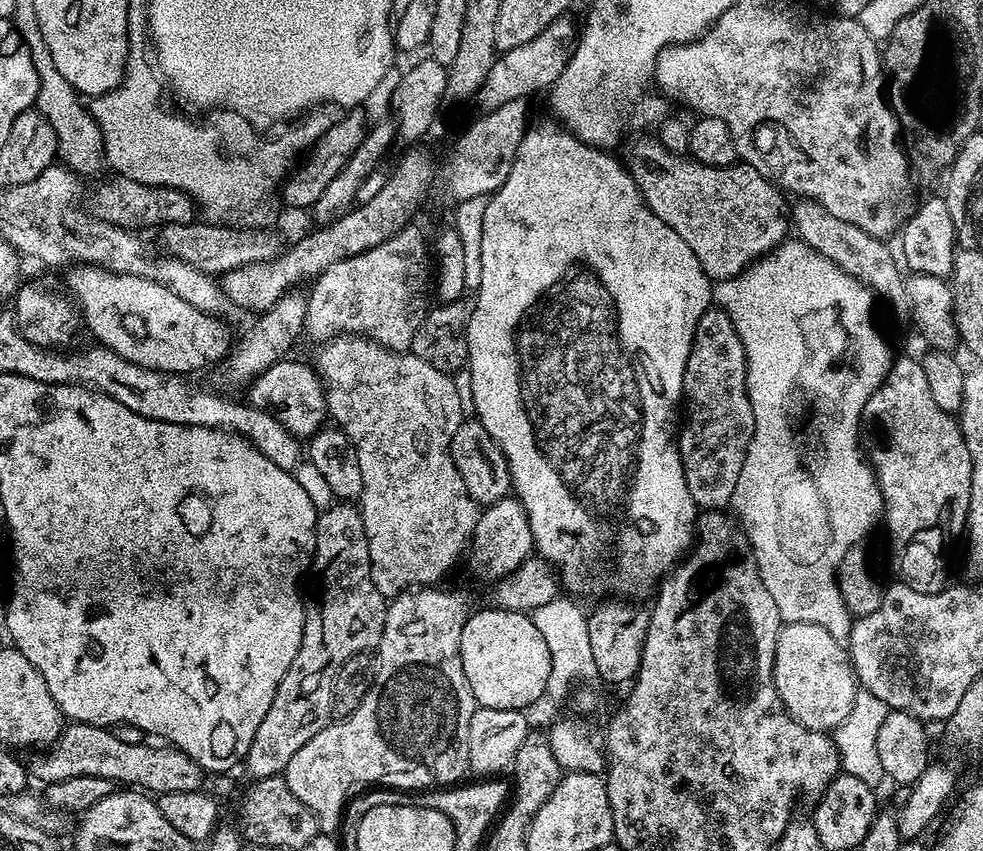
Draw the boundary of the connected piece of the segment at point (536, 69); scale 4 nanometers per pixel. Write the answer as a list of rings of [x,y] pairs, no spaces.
[[[568,16],[560,17],[542,34],[538,34],[537,38],[497,57],[476,95],[476,102],[479,102],[483,111],[492,111],[498,106],[505,105],[506,102],[527,99],[531,97],[532,92],[544,88],[546,90],[555,85],[578,41],[577,25],[575,28],[571,20],[572,18]]]

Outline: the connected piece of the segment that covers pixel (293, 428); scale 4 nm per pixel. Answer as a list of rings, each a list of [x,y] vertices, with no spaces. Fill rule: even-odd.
[[[291,358],[280,360],[252,380],[247,388],[247,403],[254,408],[263,408],[275,420],[282,422],[282,426],[286,426],[288,433],[294,437],[299,437],[304,427],[305,437],[315,436],[322,427],[321,422],[329,419],[324,381],[309,363],[300,363]],[[316,419],[324,421],[318,422]]]

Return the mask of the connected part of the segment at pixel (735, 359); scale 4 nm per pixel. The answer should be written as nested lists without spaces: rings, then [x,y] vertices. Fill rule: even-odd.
[[[709,307],[698,318],[684,371],[682,400],[685,405],[688,403],[688,417],[683,417],[678,443],[686,486],[701,509],[727,509],[754,434],[754,410],[746,386],[744,347],[734,322],[721,308]]]

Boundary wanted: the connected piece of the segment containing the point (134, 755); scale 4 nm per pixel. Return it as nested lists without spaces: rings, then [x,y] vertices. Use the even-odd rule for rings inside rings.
[[[69,723],[60,733],[55,744],[47,749],[45,756],[40,756],[30,764],[33,777],[44,780],[45,785],[53,784],[66,778],[106,778],[120,786],[135,786],[148,794],[161,792],[199,792],[205,787],[206,773],[200,764],[181,752],[175,746],[151,748],[145,742],[130,746],[122,742],[115,731],[98,724]]]

